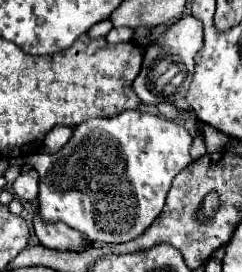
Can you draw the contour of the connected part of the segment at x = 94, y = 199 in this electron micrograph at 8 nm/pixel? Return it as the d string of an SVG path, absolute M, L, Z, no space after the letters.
M124 111L124 113L118 113L116 117L108 117L108 119L90 119L82 125L78 125L74 129L74 135L72 139L58 151L58 153L34 153L26 159L26 163L30 163L38 175L40 175L40 193L38 193L38 213L44 221L48 223L56 223L56 221L62 221L66 223L68 227L80 231L88 241L92 243L126 243L126 241L132 241L136 237L140 237L148 227L150 223L158 217L158 213L162 211L164 207L164 199L168 195L168 189L170 189L170 183L172 179L186 167L190 165L192 157L190 157L190 145L192 145L192 135L178 123L174 121L168 121L164 117L156 117L156 115L150 115L150 113L142 113L142 111Z

